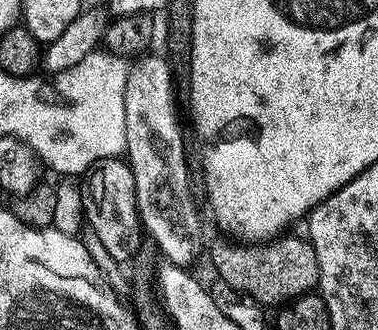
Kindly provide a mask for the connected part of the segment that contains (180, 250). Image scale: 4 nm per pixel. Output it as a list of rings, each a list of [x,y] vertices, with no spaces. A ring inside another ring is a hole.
[[[154,53],[146,54],[144,57],[136,60],[137,64],[132,64],[129,67],[129,76],[127,77],[127,89],[125,90],[125,120],[127,121],[127,141],[125,142],[125,155],[127,156],[127,162],[129,168],[133,170],[133,176],[135,177],[135,189],[137,190],[137,212],[141,214],[141,226],[144,234],[153,238],[153,243],[162,251],[164,258],[168,262],[179,265],[183,268],[188,268],[189,263],[193,263],[197,259],[197,254],[202,254],[203,243],[201,247],[201,215],[197,212],[198,200],[193,194],[191,185],[189,184],[189,170],[185,164],[185,150],[183,149],[183,141],[186,136],[181,132],[181,127],[177,124],[177,103],[173,100],[173,79],[175,80],[174,72],[171,70],[168,62],[164,58],[161,59]]]

